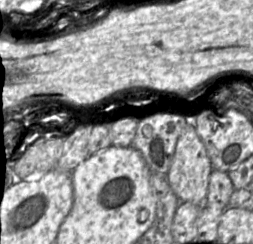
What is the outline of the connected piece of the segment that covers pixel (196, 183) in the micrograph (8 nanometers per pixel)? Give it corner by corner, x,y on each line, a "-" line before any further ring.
191,122
179,136
166,175
180,202
202,206
207,196
209,175
213,168
206,149

